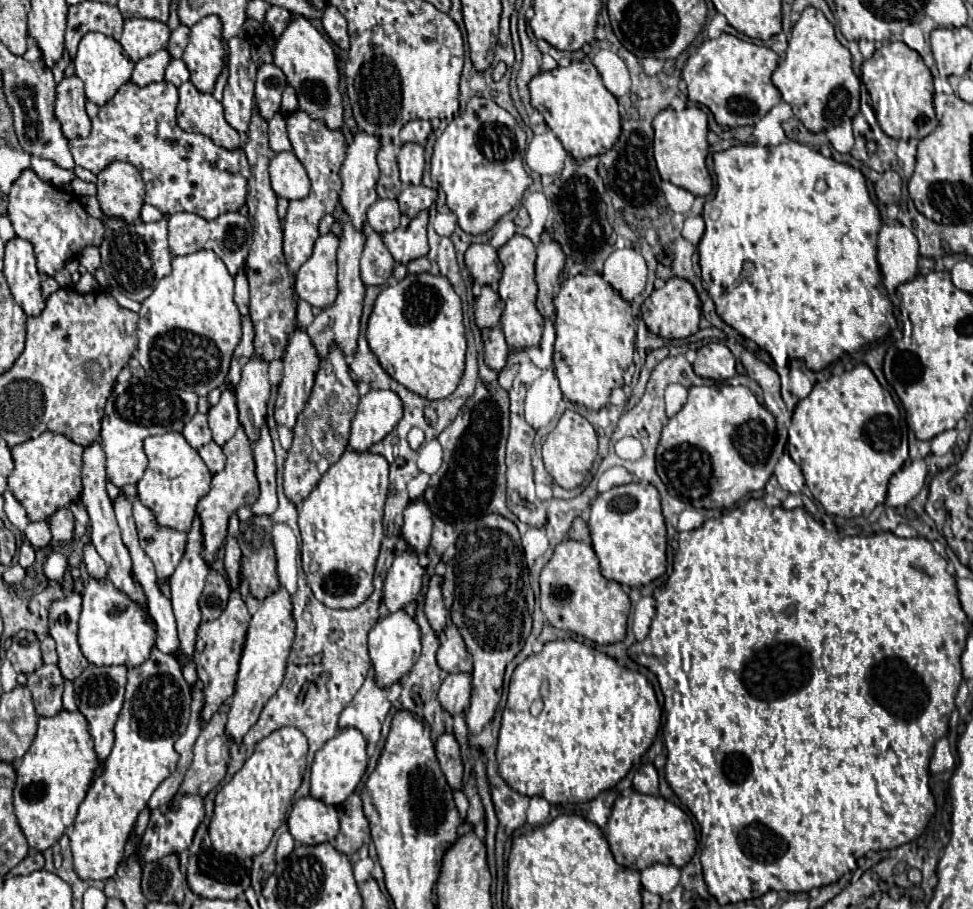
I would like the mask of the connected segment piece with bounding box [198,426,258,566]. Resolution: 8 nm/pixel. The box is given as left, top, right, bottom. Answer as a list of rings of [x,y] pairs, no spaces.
[[[242,426],[234,434],[234,438],[224,444],[222,450],[226,456],[226,468],[212,476],[210,492],[198,502],[198,516],[202,520],[202,558],[208,566],[212,566],[220,546],[224,544],[226,524],[228,524],[228,518],[232,516],[232,512],[236,512],[240,506],[254,502],[258,498],[258,480],[256,480],[256,470],[254,470],[252,446],[250,446]]]

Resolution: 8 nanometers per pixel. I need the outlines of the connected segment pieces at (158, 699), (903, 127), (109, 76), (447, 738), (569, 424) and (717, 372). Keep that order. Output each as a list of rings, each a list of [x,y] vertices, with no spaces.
[[[152,648],[150,658],[128,672],[126,698],[116,720],[116,744],[106,760],[104,774],[94,780],[84,802],[80,804],[72,834],[70,834],[70,850],[74,856],[74,870],[82,880],[110,880],[116,874],[116,868],[124,856],[124,844],[128,834],[132,832],[138,814],[146,808],[150,794],[176,770],[178,754],[174,750],[174,742],[184,734],[186,724],[190,720],[190,688],[182,676],[182,670],[174,656]]]
[[[898,40],[884,42],[882,48],[878,48],[872,58],[864,60],[862,82],[870,92],[876,120],[880,122],[880,128],[888,136],[904,140],[908,138],[922,140],[936,128],[936,116],[932,106],[932,96],[934,96],[932,74],[924,64],[922,56],[916,50],[908,48],[904,42]]]
[[[90,32],[82,38],[78,46],[78,54],[74,58],[74,66],[76,66],[76,76],[86,86],[86,98],[98,106],[104,106],[110,98],[114,98],[118,88],[130,80],[134,70],[134,62],[130,62],[130,58],[124,54],[120,42],[98,32]]]
[[[442,734],[442,738],[436,740],[436,756],[442,768],[442,774],[448,780],[448,786],[452,790],[462,788],[462,760],[460,760],[460,748],[454,738],[454,734]]]
[[[566,410],[558,420],[556,428],[546,436],[542,444],[542,458],[548,474],[554,478],[556,484],[560,484],[562,488],[576,488],[584,482],[586,474],[590,472],[596,458],[596,450],[598,450],[598,436],[592,424],[578,412]]]
[[[718,342],[706,344],[698,350],[698,358],[694,362],[694,372],[702,378],[710,380],[728,380],[736,376],[736,358],[734,354]]]

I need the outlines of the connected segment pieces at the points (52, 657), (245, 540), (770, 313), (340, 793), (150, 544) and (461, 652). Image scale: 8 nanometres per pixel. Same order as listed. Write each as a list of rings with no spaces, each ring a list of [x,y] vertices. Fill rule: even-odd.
[[[46,636],[42,640],[42,658],[44,658],[44,664],[56,664],[58,662],[56,646],[54,646],[54,640],[50,636]]]
[[[250,518],[240,522],[238,544],[242,548],[242,574],[248,578],[250,594],[264,600],[280,586],[276,574],[276,554],[272,546],[272,518]]]
[[[784,142],[778,146],[758,146],[758,144],[744,144],[744,146],[732,146],[728,150],[716,152],[714,154],[714,172],[716,180],[720,176],[720,186],[714,194],[712,200],[704,204],[702,218],[706,222],[706,232],[698,244],[698,254],[700,254],[700,268],[702,268],[702,282],[706,292],[716,304],[718,316],[730,324],[738,334],[744,338],[756,342],[762,350],[766,350],[774,364],[780,368],[786,368],[787,364],[794,358],[802,360],[808,370],[824,370],[828,364],[840,360],[846,354],[858,352],[862,346],[886,336],[892,328],[896,328],[896,318],[894,318],[892,302],[888,298],[888,292],[882,284],[882,274],[880,266],[876,260],[876,236],[880,230],[880,212],[876,204],[872,202],[866,186],[866,178],[862,176],[860,170],[836,162],[834,158],[824,158],[818,150],[808,148],[798,142]],[[818,180],[826,182],[826,190],[820,192],[816,188]],[[744,264],[752,264],[752,270],[746,272]]]
[[[346,728],[340,730],[322,750],[318,750],[314,764],[312,764],[312,780],[310,780],[310,796],[322,800],[328,806],[342,804],[360,784],[368,766],[366,758],[366,740],[360,730]]]
[[[138,498],[132,500],[132,514],[134,514],[134,522],[138,526],[140,546],[148,554],[148,558],[154,562],[156,580],[160,586],[162,582],[170,580],[176,566],[180,564],[180,560],[186,552],[188,536],[184,532],[176,532],[176,530],[158,526],[154,522],[152,512]]]
[[[450,626],[446,630],[446,634],[448,634],[448,640],[444,644],[440,644],[438,654],[436,654],[438,666],[448,674],[470,672],[472,670],[472,658],[464,646],[460,632],[454,626]]]

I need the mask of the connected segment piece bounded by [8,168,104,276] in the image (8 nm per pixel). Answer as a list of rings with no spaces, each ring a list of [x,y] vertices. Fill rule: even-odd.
[[[32,168],[24,170],[18,176],[8,196],[8,216],[12,220],[16,236],[28,240],[34,246],[40,274],[56,276],[64,270],[66,262],[78,256],[84,248],[98,246],[102,242],[104,224],[98,218],[92,218],[74,194],[42,180]]]

